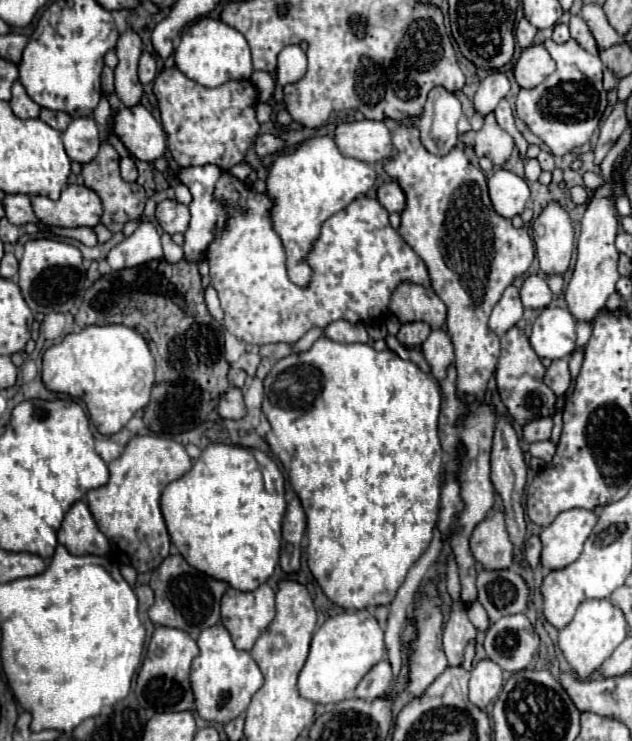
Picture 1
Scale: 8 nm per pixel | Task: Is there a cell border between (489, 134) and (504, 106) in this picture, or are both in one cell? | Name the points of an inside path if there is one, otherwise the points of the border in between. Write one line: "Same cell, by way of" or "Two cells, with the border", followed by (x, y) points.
Two cells, with the border (494, 112), (497, 122), (508, 133), (511, 133), (512, 135)

